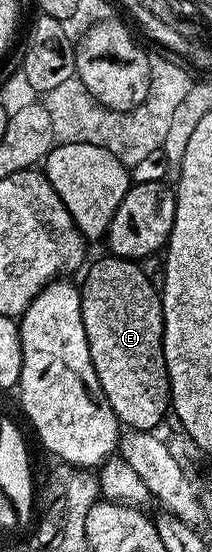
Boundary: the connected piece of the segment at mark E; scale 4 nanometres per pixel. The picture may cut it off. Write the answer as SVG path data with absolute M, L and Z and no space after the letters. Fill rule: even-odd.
M105 254L102 260L91 264L88 265L90 268L85 281L80 281L79 291L83 330L87 334L87 346L91 350L91 362L99 378L99 386L103 386L103 394L107 394L107 402L111 402L111 410L115 410L117 419L126 429L134 428L140 432L160 429L161 419L170 415L171 397L163 350L165 323L158 285L149 281L140 263L122 260L120 256Z

